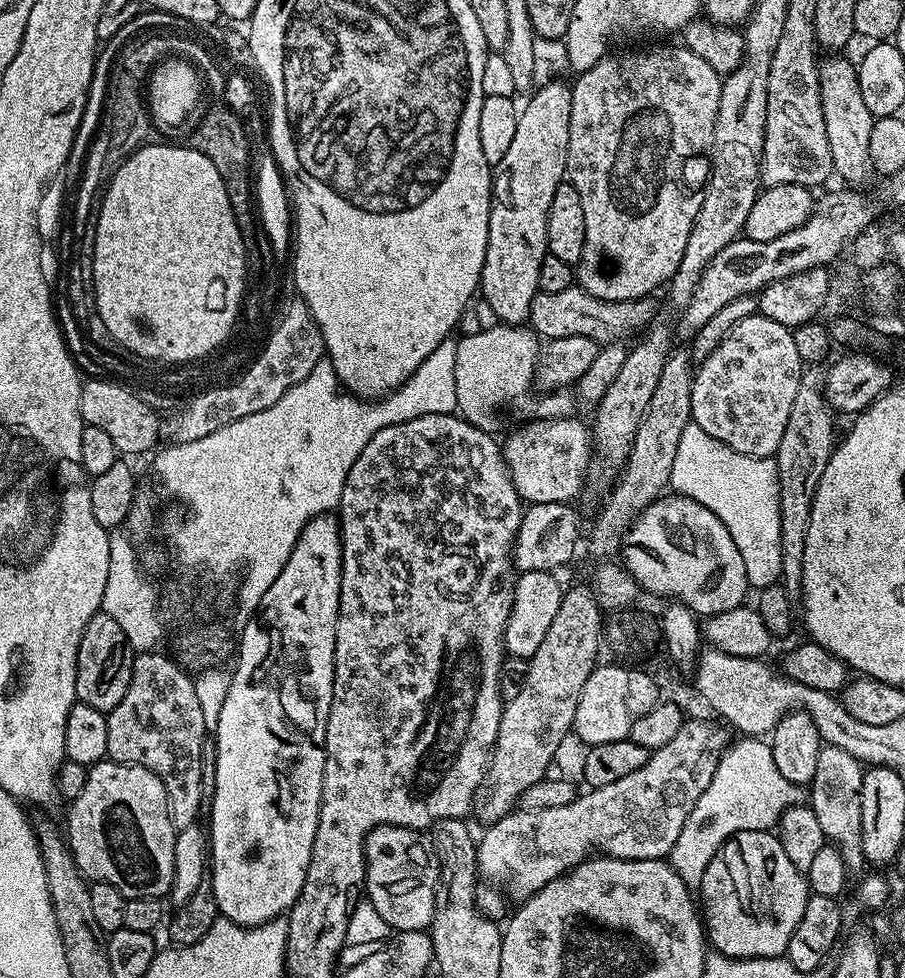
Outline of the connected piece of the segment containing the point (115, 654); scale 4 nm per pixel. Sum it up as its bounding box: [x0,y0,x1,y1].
[76,610,134,713]

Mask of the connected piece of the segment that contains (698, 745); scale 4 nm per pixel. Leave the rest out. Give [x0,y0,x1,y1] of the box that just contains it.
[476,719,730,902]

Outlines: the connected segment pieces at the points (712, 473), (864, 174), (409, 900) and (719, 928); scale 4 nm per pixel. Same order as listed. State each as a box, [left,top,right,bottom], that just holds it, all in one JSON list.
[[671,424,782,589],[819,54,874,186],[364,824,440,934],[698,830,809,960]]

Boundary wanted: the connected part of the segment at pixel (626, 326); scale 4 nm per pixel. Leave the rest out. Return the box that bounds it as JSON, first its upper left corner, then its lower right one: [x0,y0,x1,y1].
[527,286,661,346]

